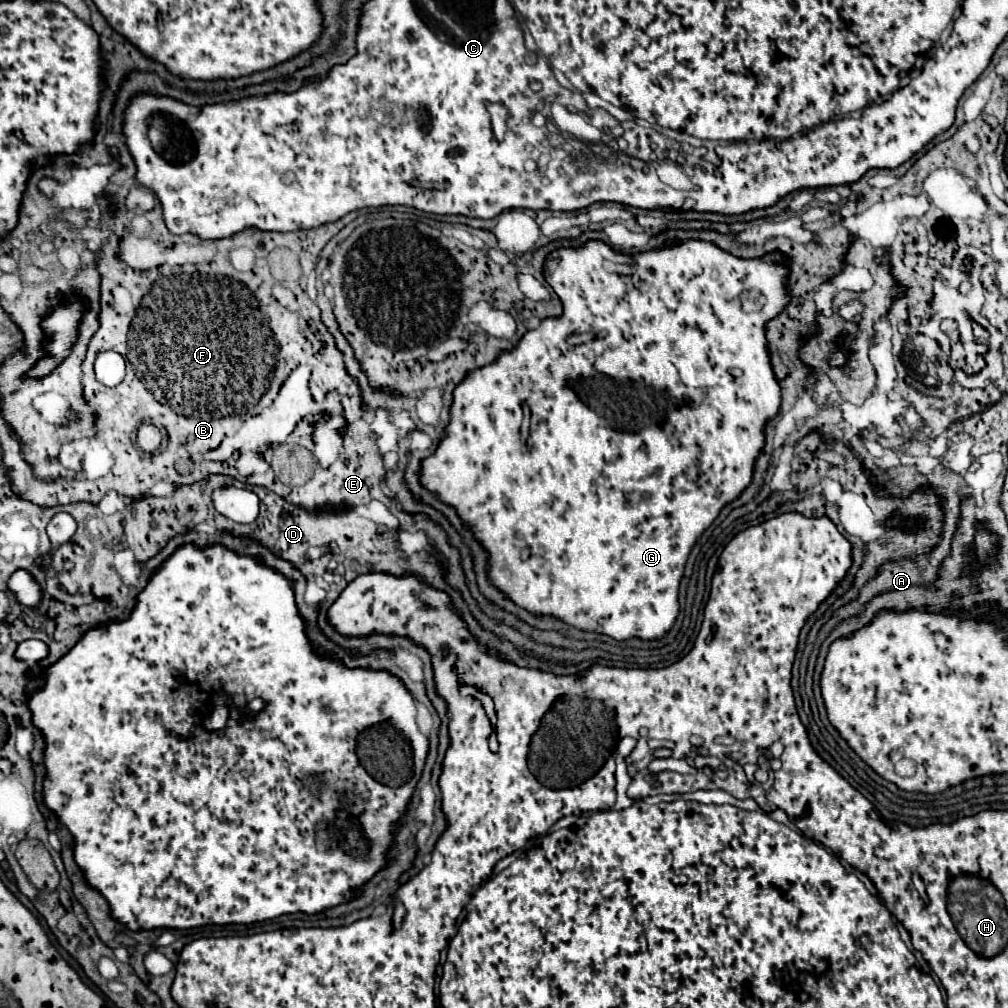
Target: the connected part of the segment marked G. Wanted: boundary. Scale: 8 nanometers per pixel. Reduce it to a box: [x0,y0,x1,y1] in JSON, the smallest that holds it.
[419,239,791,641]

